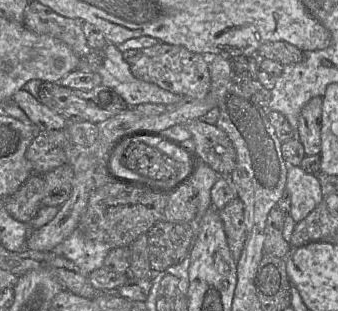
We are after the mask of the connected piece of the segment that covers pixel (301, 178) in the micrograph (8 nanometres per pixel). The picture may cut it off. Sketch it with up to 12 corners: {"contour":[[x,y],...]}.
{"contour":[[286,162],[290,216],[297,223],[322,201],[315,174]]}

